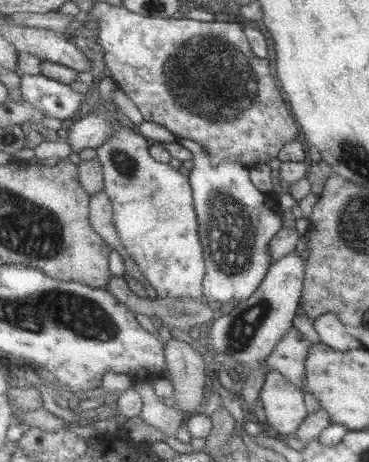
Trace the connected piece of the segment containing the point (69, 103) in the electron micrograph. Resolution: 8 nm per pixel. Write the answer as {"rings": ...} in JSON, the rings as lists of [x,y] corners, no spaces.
{"rings":[[[24,75],[22,96],[42,110],[44,115],[62,120],[80,112],[84,93],[76,92],[71,85],[42,75]]]}

